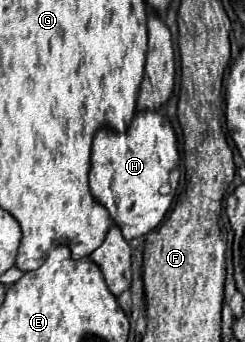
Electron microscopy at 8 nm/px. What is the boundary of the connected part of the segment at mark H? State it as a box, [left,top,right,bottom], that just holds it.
[89,110,181,240]

